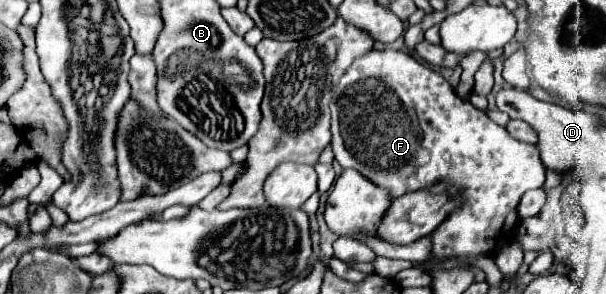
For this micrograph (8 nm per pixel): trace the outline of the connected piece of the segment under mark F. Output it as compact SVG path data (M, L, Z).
M370 50L356 58L332 88L330 110L330 146L338 164L342 168L358 170L382 188L390 188L392 198L420 190L440 180L448 180L462 188L460 194L466 198L466 202L444 220L444 226L434 230L434 258L496 254L514 238L516 226L520 222L516 216L516 204L520 202L520 196L544 184L546 168L534 144L512 138L506 128L492 122L486 112L480 112L470 102L458 98L450 82L440 72L420 64L414 56L402 50Z

